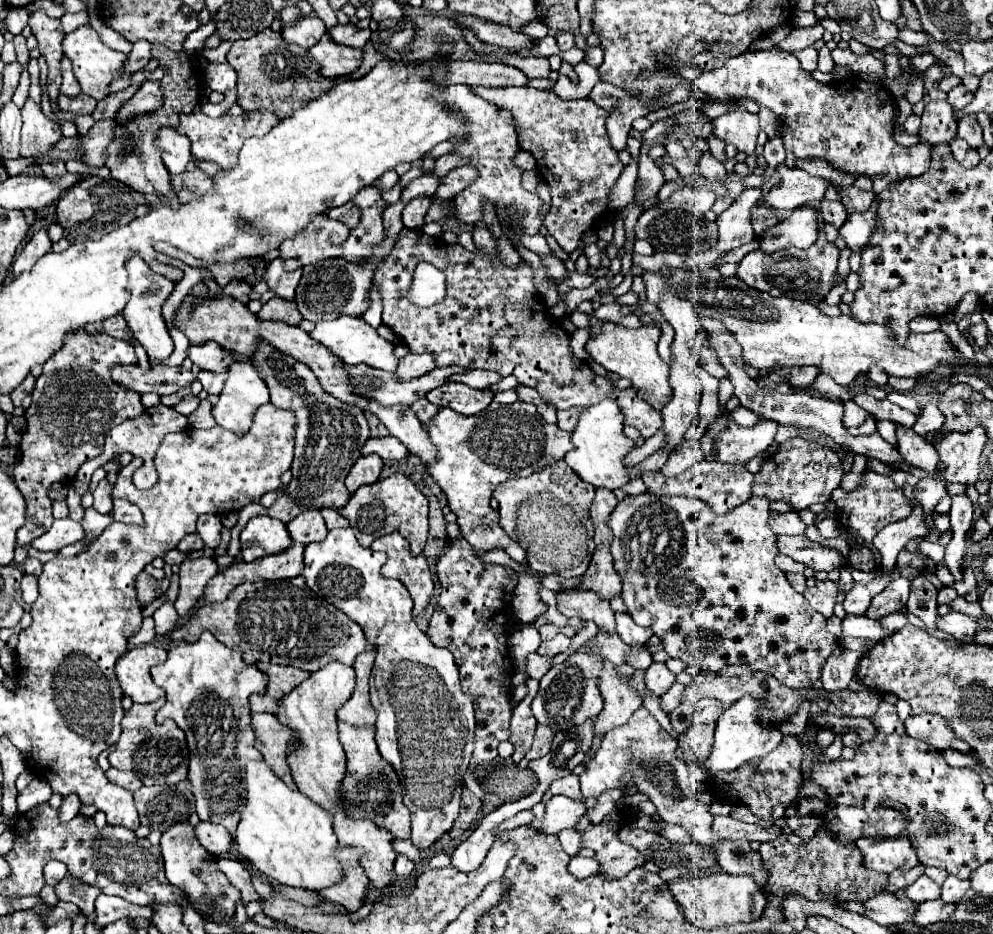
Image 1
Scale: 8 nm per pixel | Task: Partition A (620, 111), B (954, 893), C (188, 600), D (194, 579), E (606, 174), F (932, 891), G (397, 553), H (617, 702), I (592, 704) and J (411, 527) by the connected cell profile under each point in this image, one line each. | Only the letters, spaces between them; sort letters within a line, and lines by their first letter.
A
B
C D
E
F
G
H
I
J

